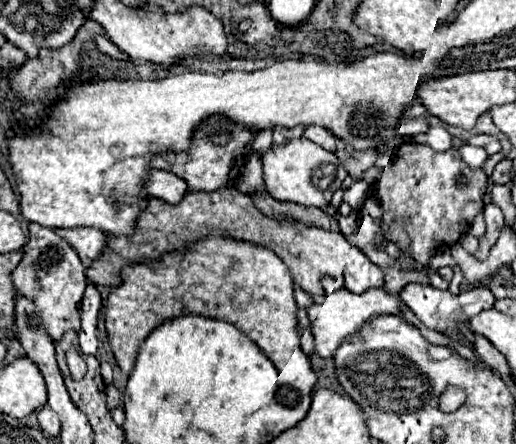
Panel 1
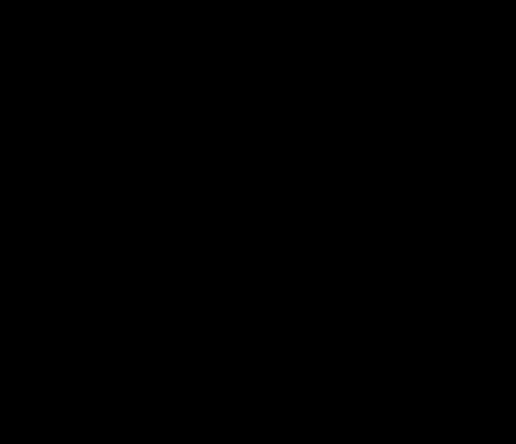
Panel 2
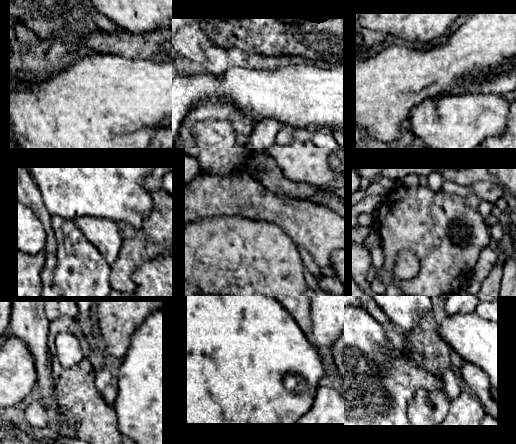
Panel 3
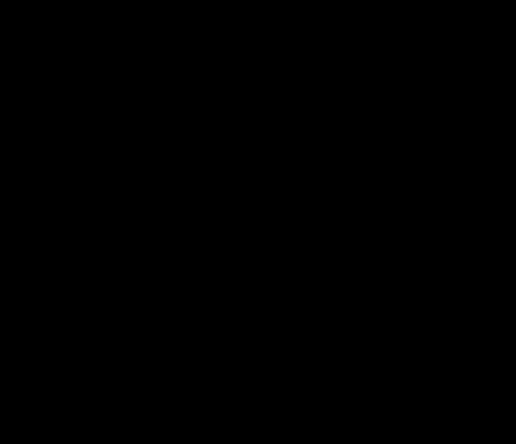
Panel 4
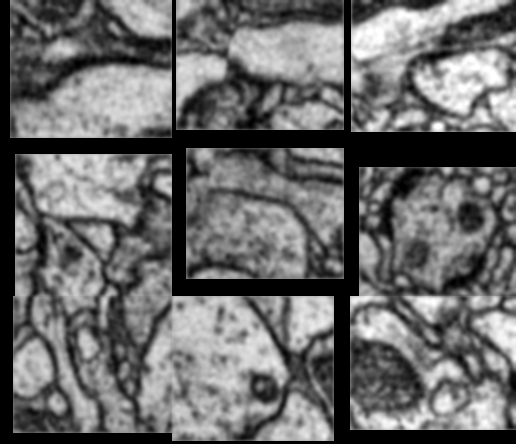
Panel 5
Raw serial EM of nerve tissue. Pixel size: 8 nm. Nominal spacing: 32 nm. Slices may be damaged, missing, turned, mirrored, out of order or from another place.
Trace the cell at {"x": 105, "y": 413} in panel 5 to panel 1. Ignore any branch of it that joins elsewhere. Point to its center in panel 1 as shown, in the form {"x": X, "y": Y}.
{"x": 107, "y": 438}

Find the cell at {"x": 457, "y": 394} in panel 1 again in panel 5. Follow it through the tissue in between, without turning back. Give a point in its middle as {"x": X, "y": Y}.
{"x": 450, "y": 398}

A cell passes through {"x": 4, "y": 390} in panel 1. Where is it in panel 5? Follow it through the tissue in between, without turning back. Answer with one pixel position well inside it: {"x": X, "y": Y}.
{"x": 31, "y": 371}

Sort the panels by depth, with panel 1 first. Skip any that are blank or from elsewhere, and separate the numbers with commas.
1, 5, 3

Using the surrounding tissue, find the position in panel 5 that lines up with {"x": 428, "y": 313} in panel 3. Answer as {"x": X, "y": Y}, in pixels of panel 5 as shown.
{"x": 454, "y": 306}

